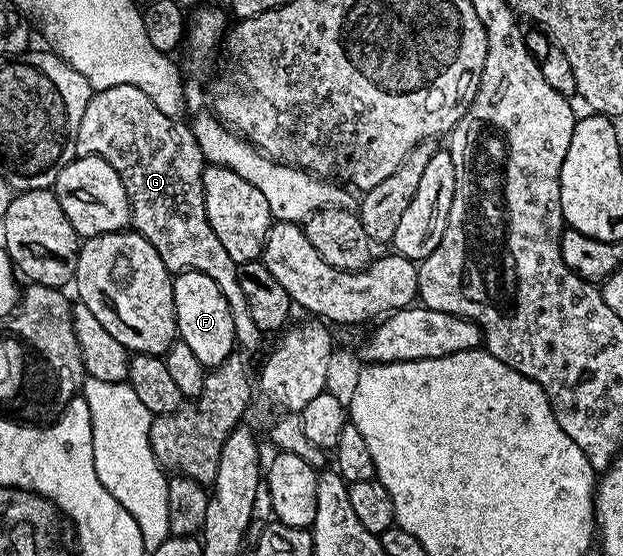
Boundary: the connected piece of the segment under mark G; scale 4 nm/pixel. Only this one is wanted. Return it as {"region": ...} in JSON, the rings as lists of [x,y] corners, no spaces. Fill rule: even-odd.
{"region":[[[118,84],[114,88],[97,90],[93,93],[90,104],[86,104],[86,113],[82,116],[82,124],[78,124],[78,140],[76,153],[79,157],[98,156],[118,172],[122,184],[128,193],[128,203],[132,205],[132,221],[135,233],[142,235],[162,256],[162,264],[170,272],[193,270],[202,272],[222,288],[222,296],[230,304],[230,312],[234,316],[234,332],[236,346],[245,351],[252,350],[259,344],[262,332],[258,324],[254,324],[250,312],[246,308],[246,296],[242,296],[242,284],[238,284],[236,272],[238,264],[230,260],[226,248],[222,248],[218,236],[214,236],[214,228],[210,228],[210,220],[206,216],[202,176],[204,175],[204,153],[198,148],[198,140],[194,140],[191,125],[166,116],[166,112],[158,112],[154,100],[142,92],[142,88],[134,88],[134,84]]]}

